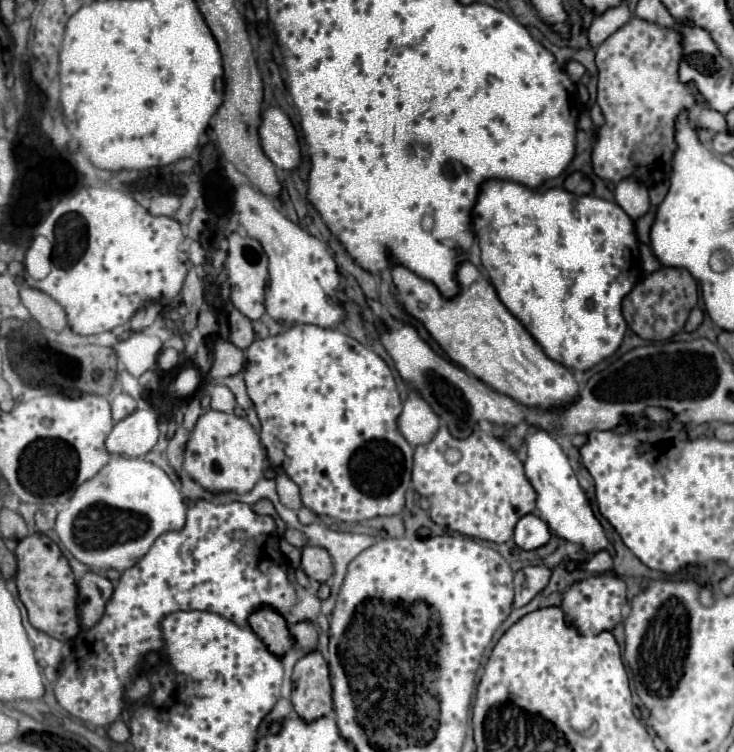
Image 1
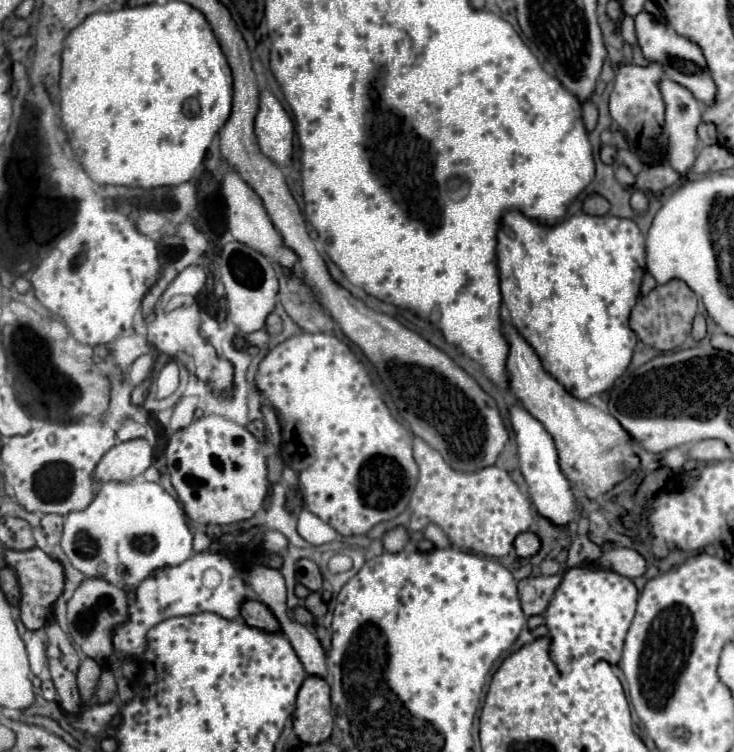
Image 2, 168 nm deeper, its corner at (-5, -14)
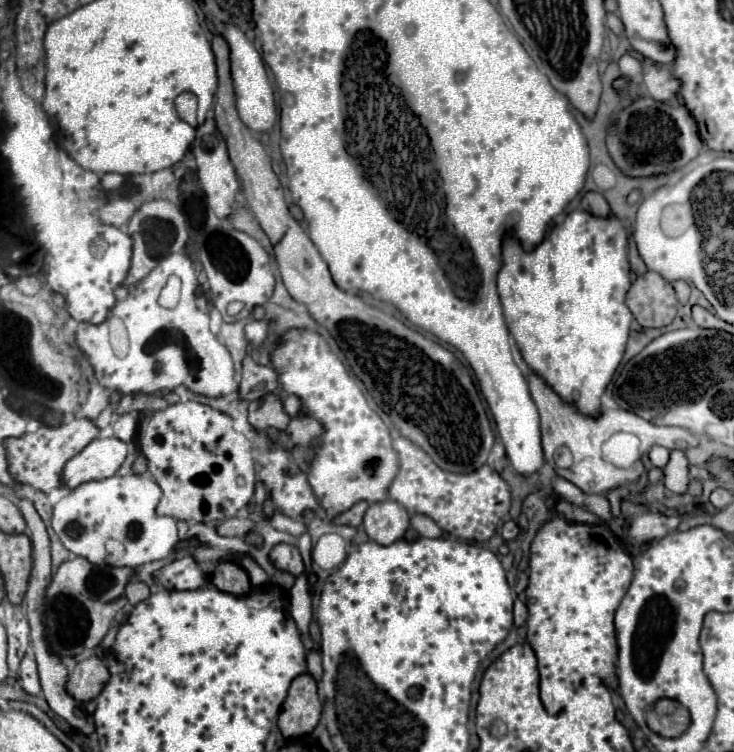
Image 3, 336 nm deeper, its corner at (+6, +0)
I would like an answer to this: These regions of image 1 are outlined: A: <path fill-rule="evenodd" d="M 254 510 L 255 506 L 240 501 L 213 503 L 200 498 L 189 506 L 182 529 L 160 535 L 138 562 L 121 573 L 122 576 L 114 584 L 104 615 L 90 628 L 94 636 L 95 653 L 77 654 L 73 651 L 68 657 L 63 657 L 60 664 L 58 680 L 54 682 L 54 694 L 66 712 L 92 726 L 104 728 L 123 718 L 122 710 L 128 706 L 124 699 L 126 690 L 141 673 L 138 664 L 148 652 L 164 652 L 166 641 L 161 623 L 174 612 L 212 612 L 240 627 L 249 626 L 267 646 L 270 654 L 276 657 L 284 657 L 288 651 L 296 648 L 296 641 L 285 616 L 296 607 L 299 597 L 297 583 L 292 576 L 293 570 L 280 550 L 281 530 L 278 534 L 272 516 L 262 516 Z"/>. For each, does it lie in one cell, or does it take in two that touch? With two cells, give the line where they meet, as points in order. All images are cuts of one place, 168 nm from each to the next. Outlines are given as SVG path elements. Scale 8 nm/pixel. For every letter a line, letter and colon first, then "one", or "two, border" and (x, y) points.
A: two, border (284, 617), (271, 607), (260, 606), (248, 618), (249, 625)

